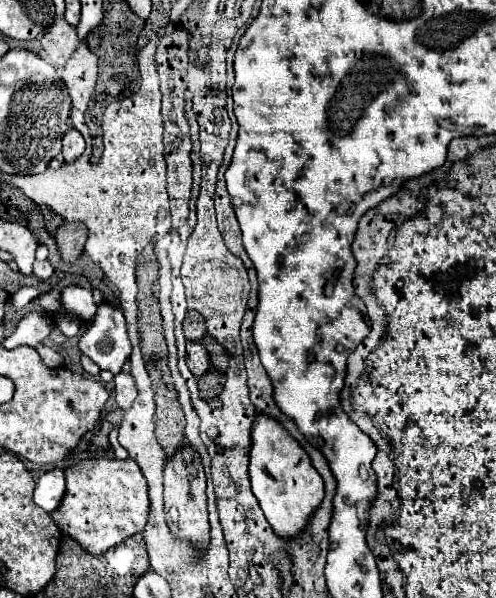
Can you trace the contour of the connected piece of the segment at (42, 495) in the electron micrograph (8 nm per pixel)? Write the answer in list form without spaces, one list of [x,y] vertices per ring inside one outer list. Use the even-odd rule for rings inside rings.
[[[53,468],[39,476],[35,488],[35,504],[41,506],[45,512],[55,512],[61,506],[65,496],[65,474],[61,468]]]

